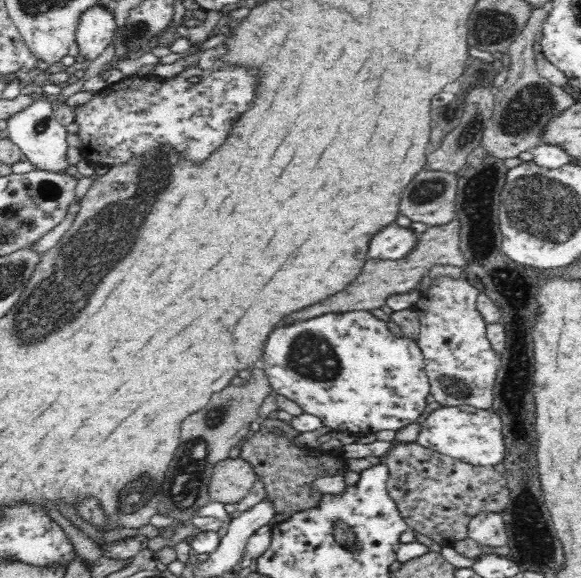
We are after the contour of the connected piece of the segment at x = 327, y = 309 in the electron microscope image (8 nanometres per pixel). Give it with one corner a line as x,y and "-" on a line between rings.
455,219
443,226
434,226
426,229
419,236
419,245
414,252
408,254
407,257
397,261
381,261
380,259
368,258
364,263
360,274
346,285
339,293
333,294
331,297
325,298
322,302
308,306
304,310
300,310
298,314
290,314
288,318
284,318
284,322
296,322
298,319
314,318
316,315
343,313
350,310
374,310
387,304
390,297
397,294
412,292
418,282
430,272
430,268
434,268
436,264
442,266
458,266
464,270
466,260
464,259
463,250
460,248
460,229
462,223

